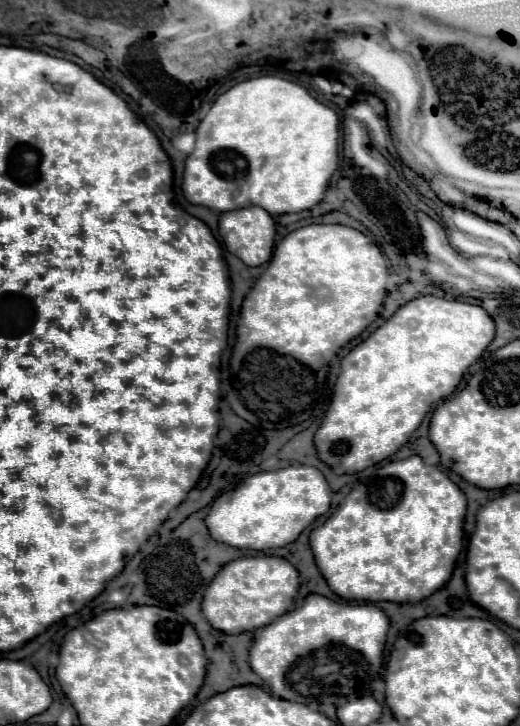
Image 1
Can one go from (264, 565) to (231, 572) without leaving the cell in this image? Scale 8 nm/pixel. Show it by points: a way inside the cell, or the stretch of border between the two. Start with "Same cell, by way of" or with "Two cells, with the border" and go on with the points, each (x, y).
Same cell, by way of (246, 562)

